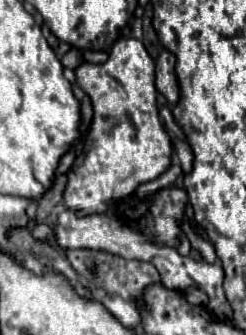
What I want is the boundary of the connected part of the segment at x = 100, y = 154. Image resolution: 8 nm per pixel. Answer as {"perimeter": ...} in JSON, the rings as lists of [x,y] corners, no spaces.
{"perimeter":[[[120,38],[104,64],[82,62],[74,74],[78,86],[92,102],[94,118],[82,154],[76,156],[68,170],[62,204],[76,216],[102,214],[170,166],[172,142],[158,118],[154,62],[140,40]]]}

